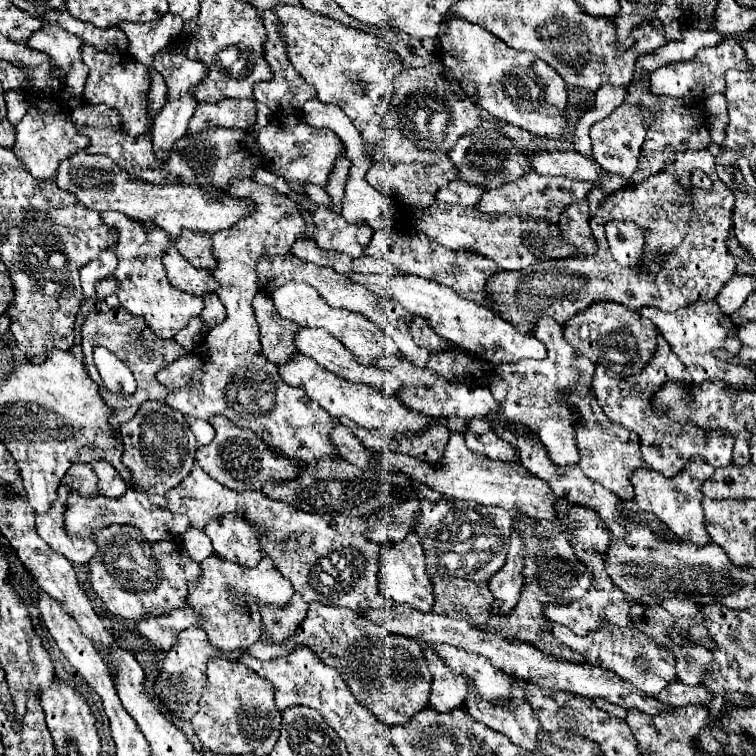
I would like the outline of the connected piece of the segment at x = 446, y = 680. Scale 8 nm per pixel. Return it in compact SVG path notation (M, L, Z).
M432 650L426 652L426 662L432 674L432 682L430 682L432 690L430 690L428 706L434 712L450 712L452 708L462 706L468 694L464 678L454 676L450 668Z

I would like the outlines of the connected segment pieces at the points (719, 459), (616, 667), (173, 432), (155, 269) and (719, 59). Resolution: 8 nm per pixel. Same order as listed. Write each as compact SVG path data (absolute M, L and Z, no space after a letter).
M658 336L658 350L656 350L654 358L648 362L648 366L644 368L644 372L640 372L636 376L616 376L599 364L596 366L592 386L596 392L596 400L600 400L600 406L604 408L604 414L608 416L608 420L612 420L612 424L620 424L640 436L642 456L650 470L660 472L662 476L676 476L696 456L704 458L714 468L732 464L734 440L732 440L732 436L728 436L728 432L720 432L720 428L706 430L696 424L678 424L666 412L656 412L656 408L652 408L652 396L656 394L660 385L666 384L666 382L692 384L692 380L688 376L688 368L676 358L676 354L670 350L666 340L662 336Z
M552 624L552 634L570 650L576 650L578 654L582 654L590 664L616 672L620 678L632 682L638 690L642 690L648 696L656 696L658 692L668 688L672 680L678 680L674 652L670 648L660 648L660 644L656 644L654 640L648 640L644 632L636 632L636 628L632 626L620 628L614 624L604 624L604 628L596 628L588 632L586 636L576 636L566 626Z
M144 402L136 416L120 426L120 438L124 444L122 462L132 470L134 480L150 494L164 494L166 490L180 484L192 470L196 454L192 452L192 440L196 438L186 418L162 402Z
M102 212L100 216L104 224L110 224L110 228L118 230L118 242L116 242L118 268L114 276L116 280L120 280L120 288L116 290L116 296L122 308L126 308L130 314L144 316L154 336L174 338L184 326L188 326L190 318L200 316L204 302L200 296L184 294L168 282L160 258L164 250L170 248L172 244L170 236L160 228L152 228L152 232L148 232L148 228L142 228L142 222L126 218L120 212Z
M728 36L714 48L702 48L696 52L696 56L690 62L678 62L668 64L650 74L650 90L654 94L670 94L676 98L684 98L686 92L694 92L700 96L712 96L716 92L724 92L724 72L728 68L740 68L748 70L750 62L746 58L746 50L742 48L742 42L738 36Z

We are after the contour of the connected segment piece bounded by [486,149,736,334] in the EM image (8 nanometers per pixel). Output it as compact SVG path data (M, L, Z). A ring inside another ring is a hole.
M707 149L678 152L676 160L668 164L660 176L650 176L642 184L630 184L620 192L608 194L590 220L594 238L598 240L598 254L578 258L578 270L576 262L564 262L564 258L560 258L544 260L524 270L496 272L486 284L494 312L516 330L532 334L540 316L552 316L558 324L564 324L564 320L576 316L576 312L604 300L618 302L630 310L654 306L664 312L674 312L696 300L716 300L724 284L732 278L736 264L726 248L734 196L718 178L714 159ZM701 163L707 166L707 175L712 180L712 188L708 190L690 184L690 174L699 169ZM610 218L632 220L644 232L644 264L640 264L640 270L618 268L618 264L612 262L604 234L604 224Z

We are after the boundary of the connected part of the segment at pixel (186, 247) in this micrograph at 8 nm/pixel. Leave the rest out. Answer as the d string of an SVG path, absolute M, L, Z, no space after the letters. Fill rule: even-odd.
M184 232L174 240L174 246L182 252L182 256L192 262L196 268L214 270L216 260L212 256L212 238L210 236L196 236L196 232Z

